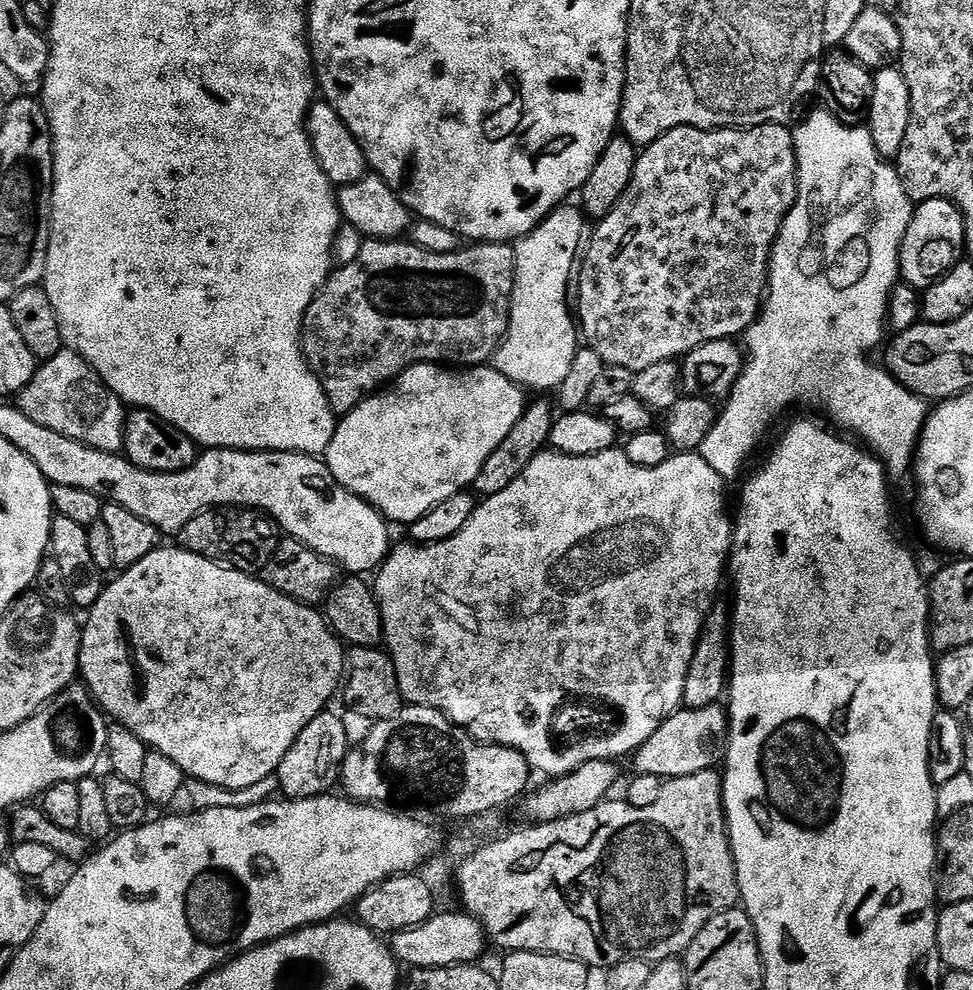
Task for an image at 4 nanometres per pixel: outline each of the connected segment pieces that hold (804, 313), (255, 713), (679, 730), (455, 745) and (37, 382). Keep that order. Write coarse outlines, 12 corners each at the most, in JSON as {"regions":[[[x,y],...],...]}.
{"regions":[[[795,125],[798,194],[698,455],[739,481],[799,400],[913,471],[868,360],[914,202],[867,127]],[[179,546],[87,613],[78,676],[185,777],[273,775],[331,705],[315,607]],[[721,703],[681,708],[636,750],[665,780],[715,769],[728,745]],[[421,704],[349,751],[347,799],[468,822],[530,788],[528,759]],[[76,352],[18,393],[30,422],[103,452],[124,446],[125,405]]]}

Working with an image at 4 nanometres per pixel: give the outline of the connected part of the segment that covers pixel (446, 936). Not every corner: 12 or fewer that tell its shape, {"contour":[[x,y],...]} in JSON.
{"contour":[[463,911],[391,937],[415,970],[476,964],[486,933]]}

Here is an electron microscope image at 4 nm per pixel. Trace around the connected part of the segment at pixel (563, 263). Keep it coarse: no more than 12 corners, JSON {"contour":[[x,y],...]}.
{"contour":[[555,208],[515,241],[494,367],[536,394],[578,347],[567,280],[586,216]]}

